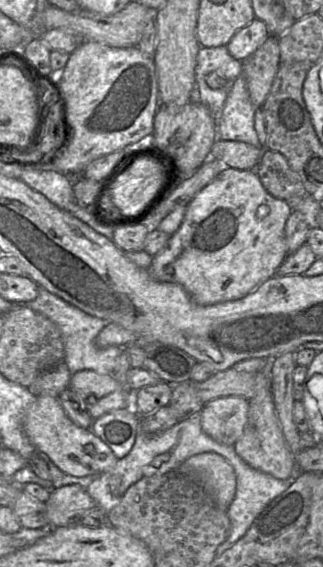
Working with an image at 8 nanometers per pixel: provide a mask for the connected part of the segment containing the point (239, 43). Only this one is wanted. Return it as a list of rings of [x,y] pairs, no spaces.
[[[254,18],[231,38],[226,47],[233,58],[244,62],[269,35],[266,24],[262,20]]]

